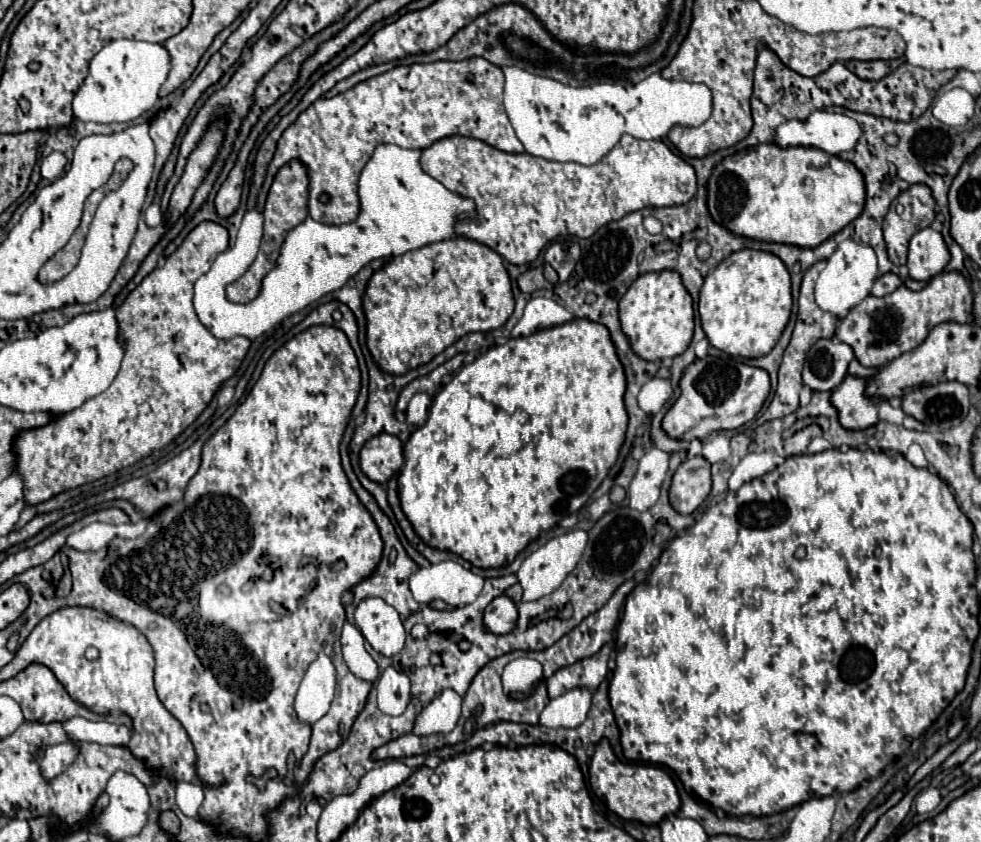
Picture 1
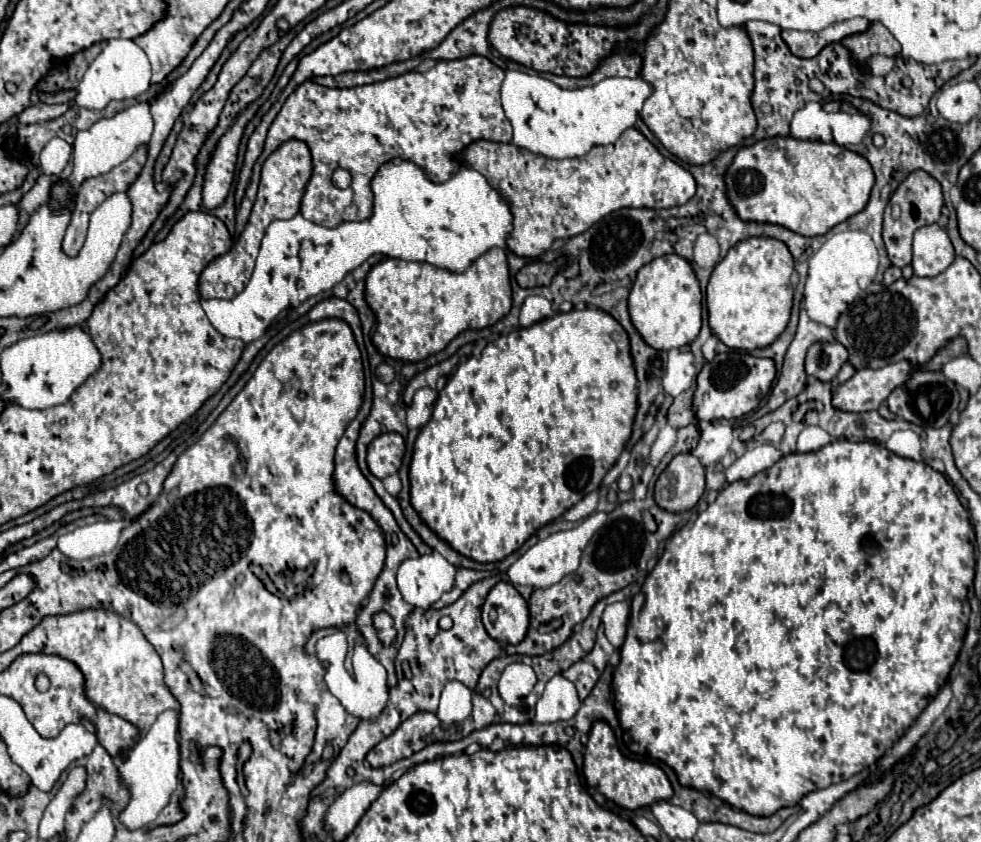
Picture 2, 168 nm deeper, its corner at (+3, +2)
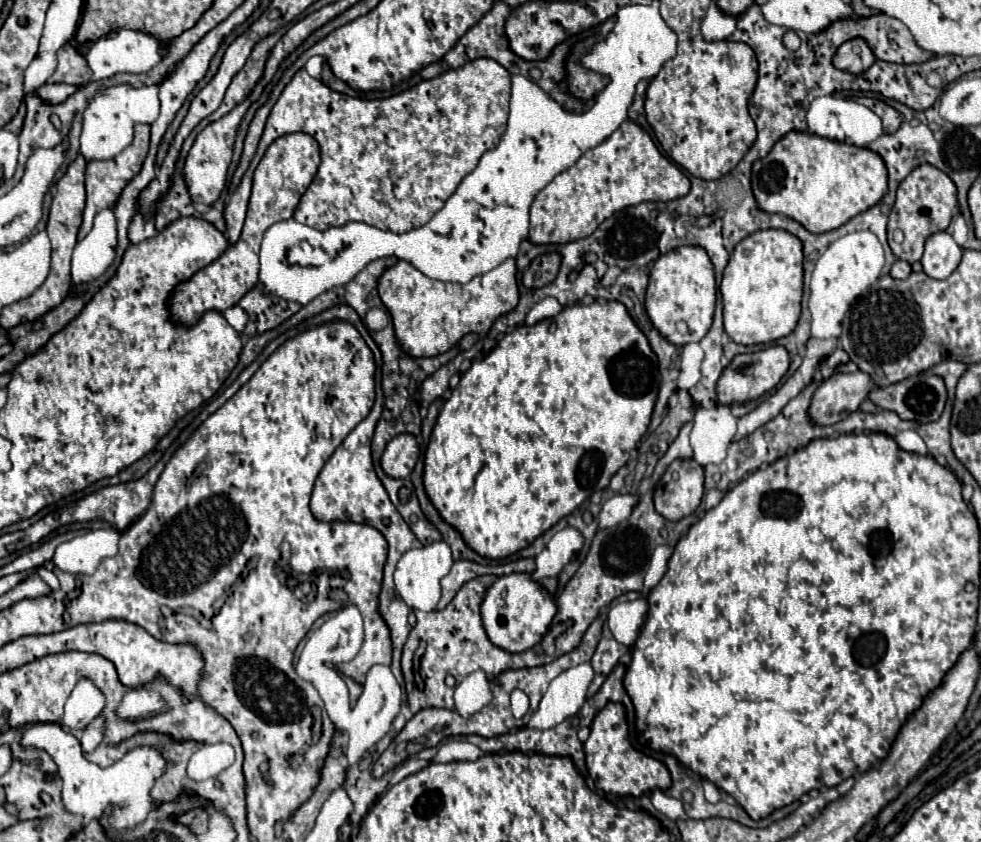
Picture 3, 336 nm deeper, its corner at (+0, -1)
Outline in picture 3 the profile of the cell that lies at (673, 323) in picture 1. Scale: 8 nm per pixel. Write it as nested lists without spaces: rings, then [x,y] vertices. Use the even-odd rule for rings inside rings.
[[[681,246],[655,260],[645,292],[645,310],[653,328],[667,342],[685,346],[689,342],[699,342],[709,332],[717,300],[715,294],[715,276],[707,252],[697,246]]]

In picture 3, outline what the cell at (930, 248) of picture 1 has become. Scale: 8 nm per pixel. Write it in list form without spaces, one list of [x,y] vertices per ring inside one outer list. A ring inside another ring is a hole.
[[[935,232],[925,242],[925,252],[921,258],[923,272],[929,278],[947,278],[961,262],[963,250],[947,232]]]

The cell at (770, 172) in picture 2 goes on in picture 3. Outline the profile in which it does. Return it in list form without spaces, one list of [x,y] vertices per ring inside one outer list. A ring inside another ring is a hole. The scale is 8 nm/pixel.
[[[789,132],[775,144],[775,148],[771,148],[765,158],[755,160],[755,164],[751,166],[751,190],[759,210],[769,214],[783,214],[803,224],[805,230],[821,234],[843,226],[853,216],[875,206],[887,192],[887,170],[881,156],[867,148],[849,146],[805,132]]]

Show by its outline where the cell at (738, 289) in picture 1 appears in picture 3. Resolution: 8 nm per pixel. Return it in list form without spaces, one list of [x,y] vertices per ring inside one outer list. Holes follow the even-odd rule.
[[[759,230],[749,234],[735,246],[723,272],[719,292],[723,298],[725,332],[733,342],[743,346],[757,346],[791,334],[801,316],[801,240],[785,230]]]

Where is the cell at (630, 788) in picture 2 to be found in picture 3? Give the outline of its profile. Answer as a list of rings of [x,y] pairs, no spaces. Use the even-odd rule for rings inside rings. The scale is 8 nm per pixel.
[[[609,702],[595,716],[591,724],[591,734],[583,746],[585,746],[585,760],[587,760],[589,776],[595,780],[595,788],[601,788],[605,794],[639,798],[639,796],[651,794],[653,790],[665,792],[671,788],[671,776],[665,764],[633,750],[633,746],[629,744],[625,710],[621,704]]]

